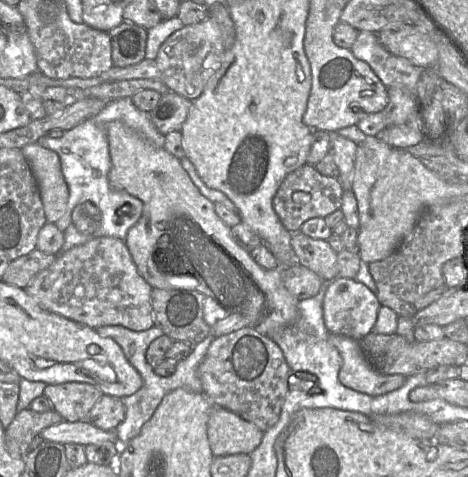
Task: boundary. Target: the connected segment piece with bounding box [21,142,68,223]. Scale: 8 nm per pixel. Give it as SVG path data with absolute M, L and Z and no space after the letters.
M37 142L23 146L21 152L37 181L45 218L47 222L55 223L64 214L68 200L59 155Z

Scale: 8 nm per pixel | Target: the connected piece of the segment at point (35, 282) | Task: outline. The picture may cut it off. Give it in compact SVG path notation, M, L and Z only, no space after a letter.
M102 236L59 253L55 260L38 272L24 288L43 309L56 313L91 328L120 325L133 331L154 326L150 301L152 287L138 272L125 242L119 238Z

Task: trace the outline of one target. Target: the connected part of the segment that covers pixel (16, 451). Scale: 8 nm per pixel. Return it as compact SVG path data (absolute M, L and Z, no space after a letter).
M29 408L19 411L5 428L5 444L14 457L25 457L36 435L43 429L62 421L61 415L53 409L46 412L36 412Z

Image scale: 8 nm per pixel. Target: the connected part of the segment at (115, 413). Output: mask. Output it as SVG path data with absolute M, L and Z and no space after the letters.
M102 395L84 420L100 429L115 431L124 418L123 401L118 397Z

